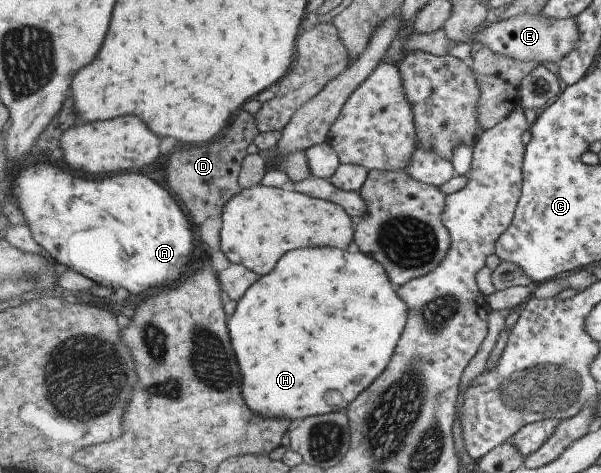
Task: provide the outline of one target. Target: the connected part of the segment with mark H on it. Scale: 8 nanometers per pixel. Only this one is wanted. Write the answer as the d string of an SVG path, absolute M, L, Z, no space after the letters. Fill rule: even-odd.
M306 247L304 250L290 252L290 256L286 256L286 260L279 262L269 275L261 277L258 284L254 283L249 288L245 296L237 302L234 314L228 317L229 333L234 340L234 350L238 354L239 365L242 366L242 378L244 378L242 390L246 404L261 417L270 420L288 419L294 424L298 424L308 417L333 413L336 409L346 410L386 370L386 366L389 366L390 360L397 352L397 346L409 319L408 305L398 296L397 288L390 280L384 265L356 247L352 247L350 250L340 250L338 247ZM332 390L338 392L338 394L334 394L336 400L340 400L338 396L342 396L342 402L337 407L328 402L332 396L330 394Z

